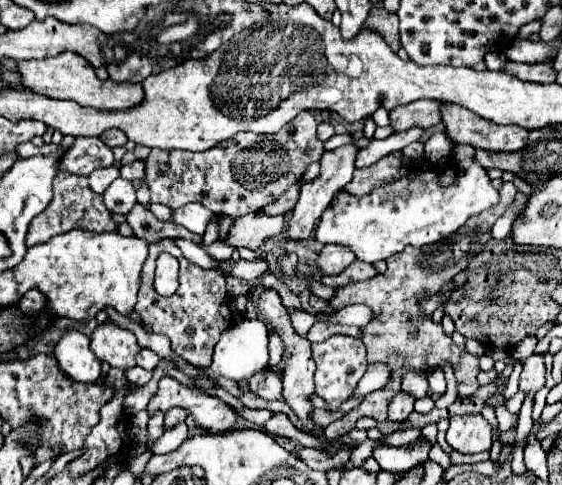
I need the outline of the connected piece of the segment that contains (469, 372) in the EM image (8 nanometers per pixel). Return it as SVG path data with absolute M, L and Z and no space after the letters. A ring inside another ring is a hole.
M503 182L503 186L499 188L499 202L495 206L491 206L489 210L469 218L469 222L465 222L465 226L457 234L459 240L451 238L451 240L439 242L437 246L429 246L435 250L417 250L413 246L407 246L405 252L395 254L387 260L385 274L377 274L371 280L355 282L355 284L349 284L349 286L337 290L337 298L329 302L333 308L341 308L347 304L357 304L357 302L373 308L375 318L373 318L373 322L369 322L369 326L363 328L363 332L365 332L363 344L367 348L367 360L369 360L369 364L371 362L389 364L393 370L393 376L383 390L365 396L361 406L347 412L341 420L331 422L325 430L325 436L329 440L335 440L335 438L351 432L355 428L355 422L363 416L371 416L377 422L383 422L387 418L387 406L389 406L391 398L399 392L401 378L409 370L429 370L429 368L439 366L441 362L447 362L453 366L453 372L455 372L457 384L459 384L459 396L463 396L463 398L471 396L479 388L479 382L477 382L479 358L469 354L467 350L457 348L453 338L449 334L445 334L443 326L435 324L431 320L431 316L421 316L419 300L435 296L443 288L445 282L449 282L459 270L465 270L469 266L473 256L477 256L483 250L483 244L491 238L491 226L495 224L497 218L501 218L505 214L505 210L513 204L513 200L515 200L515 184Z

